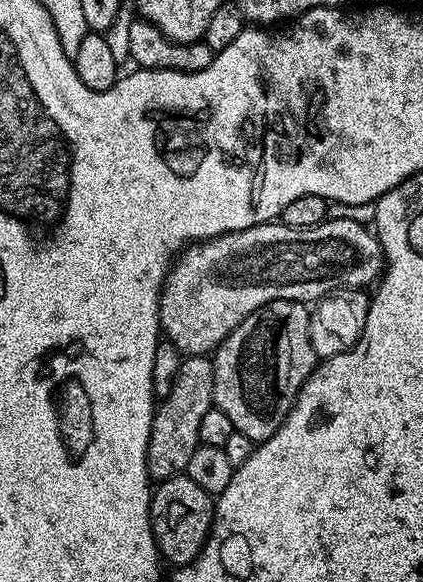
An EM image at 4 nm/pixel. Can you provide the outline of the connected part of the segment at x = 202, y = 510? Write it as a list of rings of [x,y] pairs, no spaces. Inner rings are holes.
[[[186,473],[177,474],[174,478],[166,478],[164,480],[158,481],[156,483],[155,489],[152,491],[149,500],[149,518],[153,521],[153,532],[156,535],[157,549],[162,557],[162,559],[168,560],[169,558],[173,561],[173,564],[184,564],[186,562],[193,561],[197,557],[197,553],[202,550],[207,544],[207,539],[209,537],[209,529],[213,526],[213,512],[215,509],[214,499],[208,494],[203,488],[199,488],[199,484],[195,484],[195,480],[191,480],[189,475]]]

